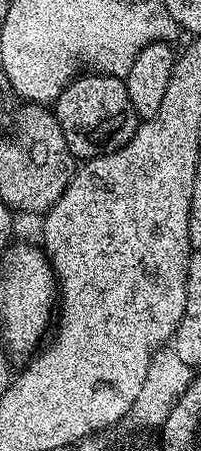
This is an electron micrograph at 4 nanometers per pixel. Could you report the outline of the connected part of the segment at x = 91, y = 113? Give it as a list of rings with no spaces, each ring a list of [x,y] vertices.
[[[83,73],[67,84],[64,92],[53,103],[52,113],[68,140],[68,148],[75,159],[89,160],[98,157],[107,149],[106,141],[122,126],[123,139],[130,139],[140,125],[140,119],[134,113],[132,100],[128,100],[128,88],[121,78],[107,74]]]

